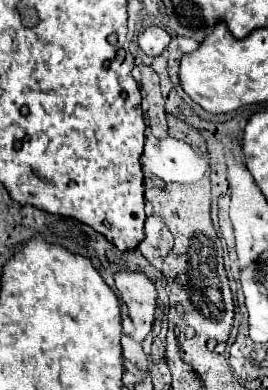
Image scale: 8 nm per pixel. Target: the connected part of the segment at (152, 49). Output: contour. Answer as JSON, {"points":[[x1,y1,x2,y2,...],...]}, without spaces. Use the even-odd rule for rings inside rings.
{"points":[[157,26,145,28,137,38,141,50,147,56,159,56,169,46,169,40,171,40,171,36,163,28,157,28]]}

